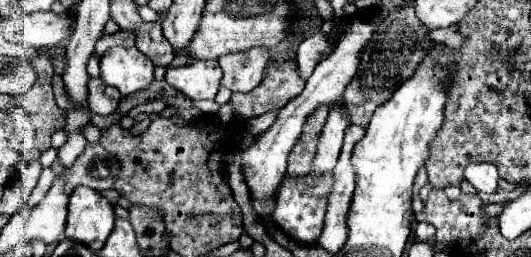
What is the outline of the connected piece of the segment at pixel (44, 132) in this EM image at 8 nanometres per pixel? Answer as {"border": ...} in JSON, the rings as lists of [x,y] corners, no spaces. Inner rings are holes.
{"border":[[[38,56],[38,58],[34,58],[34,66],[38,68],[38,80],[26,94],[16,96],[16,98],[18,98],[18,104],[30,114],[30,118],[38,126],[36,144],[38,144],[38,150],[44,152],[50,148],[50,136],[56,130],[62,130],[66,112],[60,110],[54,102],[54,94],[52,94],[54,66],[52,66],[52,62],[44,56]]]}

